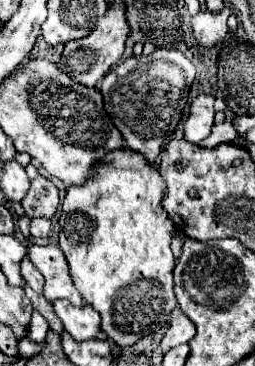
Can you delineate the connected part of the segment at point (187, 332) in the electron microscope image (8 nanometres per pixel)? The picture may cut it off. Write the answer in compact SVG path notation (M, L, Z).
M181 314L169 324L169 328L161 340L161 346L163 346L163 350L169 350L173 346L189 342L193 336L195 336L195 324L185 314Z

